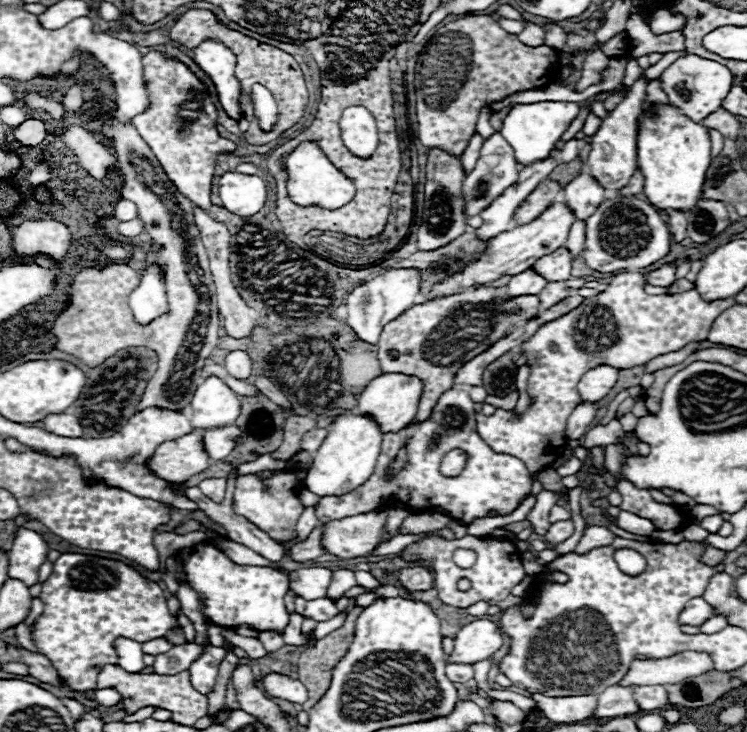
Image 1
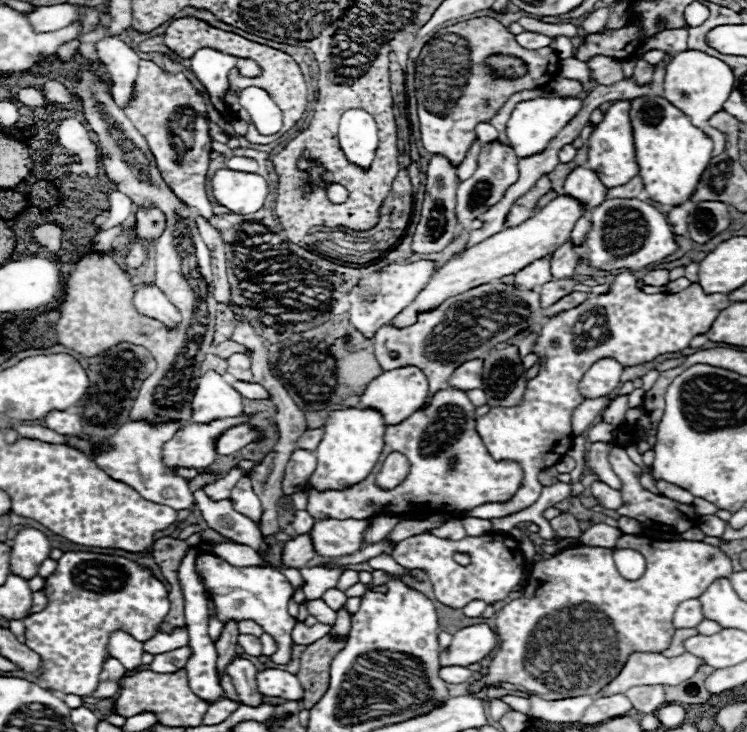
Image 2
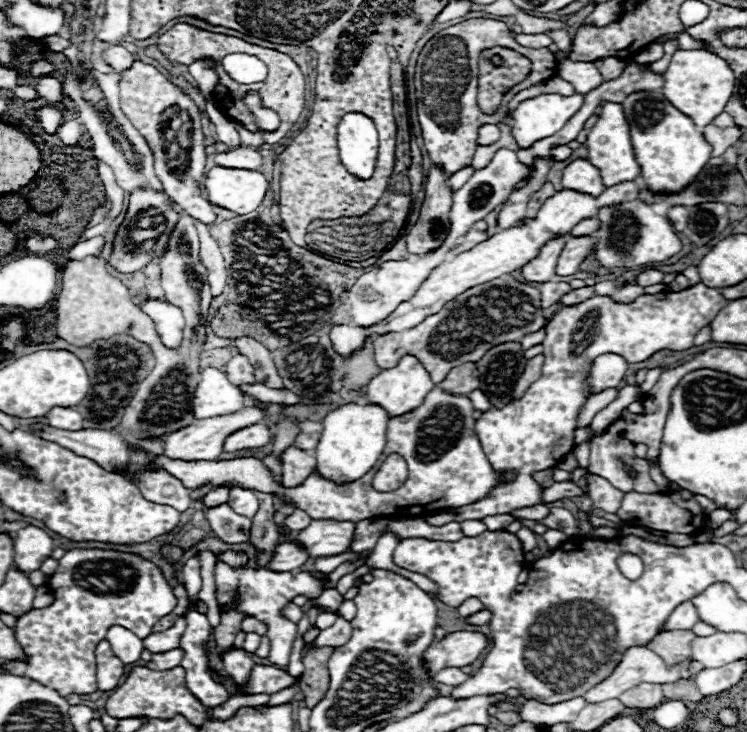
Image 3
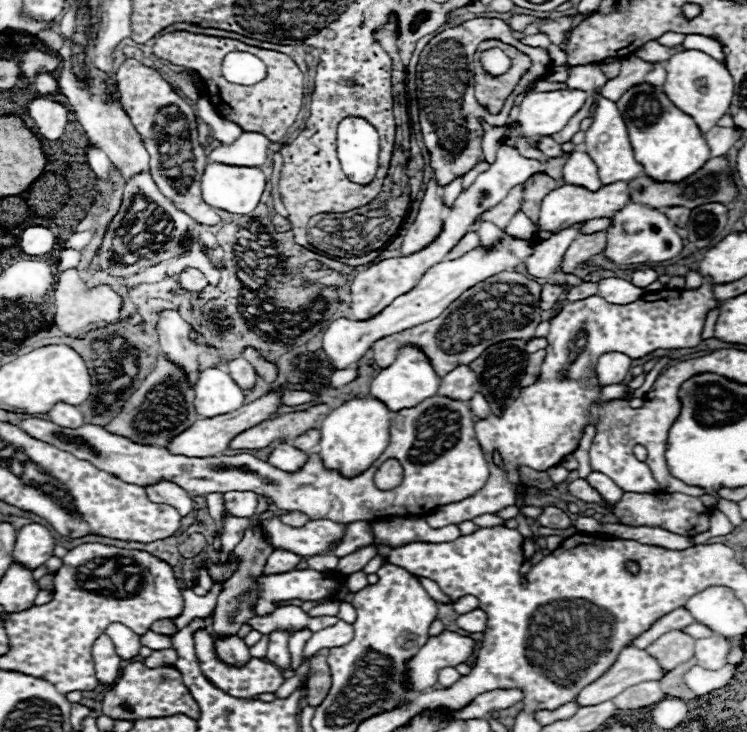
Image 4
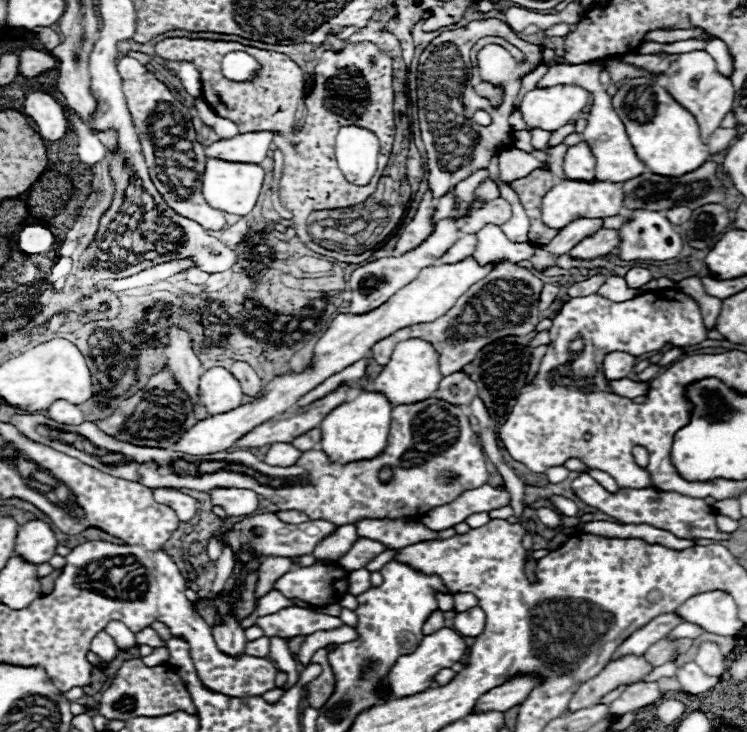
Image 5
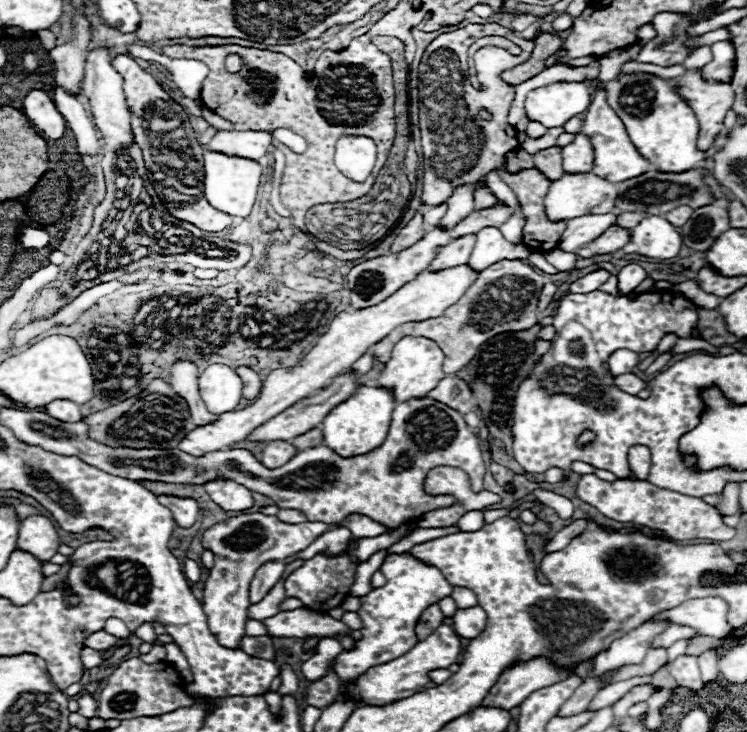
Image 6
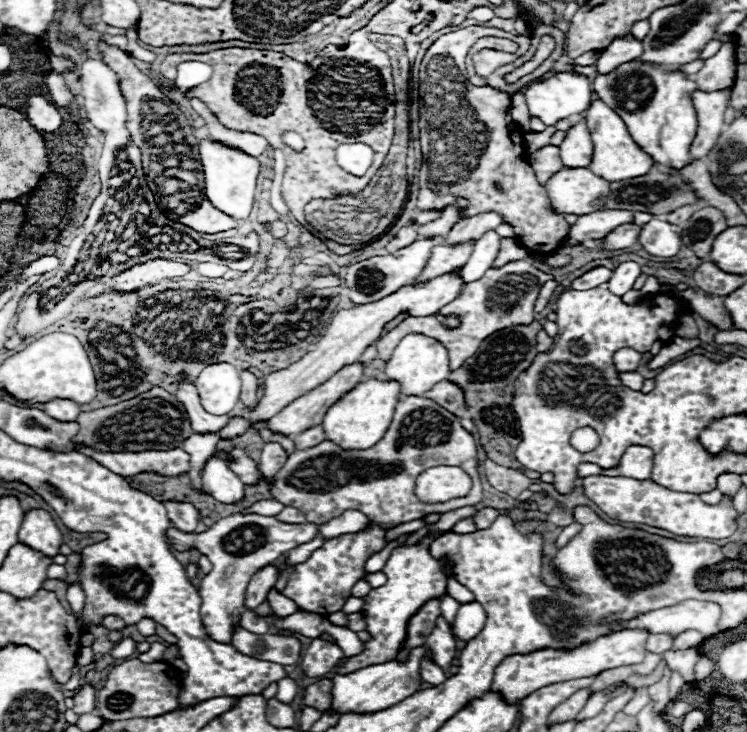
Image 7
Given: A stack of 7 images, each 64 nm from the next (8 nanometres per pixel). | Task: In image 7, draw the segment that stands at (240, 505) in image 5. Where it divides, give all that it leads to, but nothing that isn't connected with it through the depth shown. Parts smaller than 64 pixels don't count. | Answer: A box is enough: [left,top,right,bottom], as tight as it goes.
[202,456,244,504]

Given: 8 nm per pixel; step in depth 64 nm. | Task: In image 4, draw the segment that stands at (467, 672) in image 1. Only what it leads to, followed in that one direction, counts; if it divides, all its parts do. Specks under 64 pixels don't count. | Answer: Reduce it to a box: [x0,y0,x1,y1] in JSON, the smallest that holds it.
[438,668,460,688]

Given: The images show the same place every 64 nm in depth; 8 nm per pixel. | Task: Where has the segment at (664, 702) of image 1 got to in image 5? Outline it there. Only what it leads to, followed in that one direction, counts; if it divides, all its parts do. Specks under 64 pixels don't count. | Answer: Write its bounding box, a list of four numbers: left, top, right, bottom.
[610,682,662,716]

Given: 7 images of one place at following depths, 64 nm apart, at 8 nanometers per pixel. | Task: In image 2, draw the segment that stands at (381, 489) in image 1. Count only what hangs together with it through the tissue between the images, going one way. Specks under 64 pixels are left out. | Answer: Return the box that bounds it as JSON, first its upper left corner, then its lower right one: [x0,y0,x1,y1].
[306,388,522,520]

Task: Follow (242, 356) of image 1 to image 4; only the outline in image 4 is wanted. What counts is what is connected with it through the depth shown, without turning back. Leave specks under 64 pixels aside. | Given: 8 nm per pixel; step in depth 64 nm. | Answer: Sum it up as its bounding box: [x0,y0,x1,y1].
[228,358,256,390]

